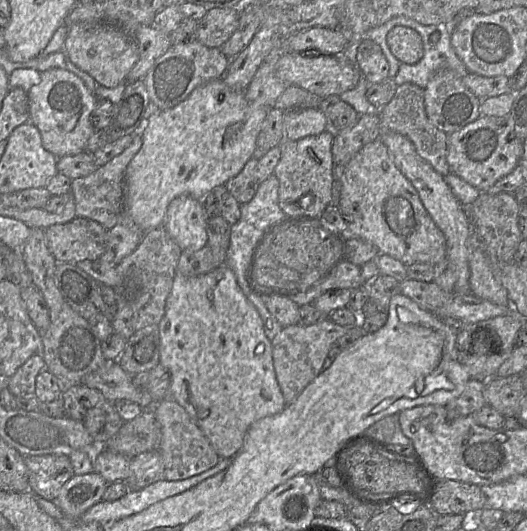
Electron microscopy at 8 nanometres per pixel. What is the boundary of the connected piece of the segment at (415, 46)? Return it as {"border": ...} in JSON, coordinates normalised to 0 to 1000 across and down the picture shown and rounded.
{"border":[[[755,47],[734,64],[734,85],[746,105],[765,121],[786,122],[805,104],[799,66],[786,55]]]}

